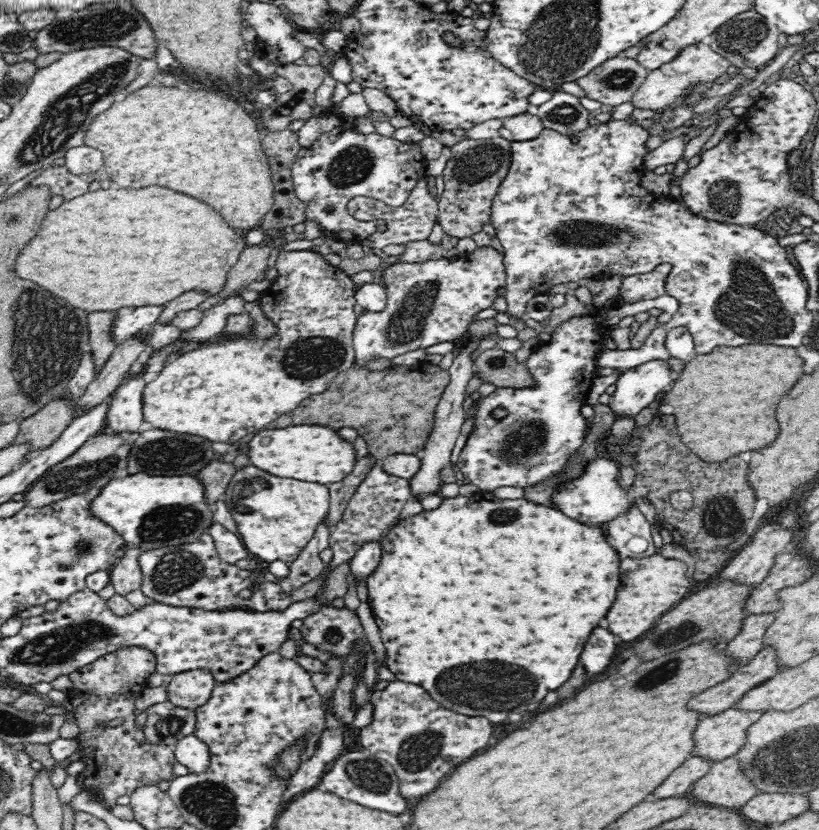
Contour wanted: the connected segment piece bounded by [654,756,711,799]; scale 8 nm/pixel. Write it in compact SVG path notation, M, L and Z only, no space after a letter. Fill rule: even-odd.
M689 756L676 768L676 772L672 772L672 776L668 776L668 780L664 780L664 784L660 784L654 790L654 796L662 799L680 797L681 794L690 790L690 786L696 780L708 772L710 766L710 761L706 761L702 757Z

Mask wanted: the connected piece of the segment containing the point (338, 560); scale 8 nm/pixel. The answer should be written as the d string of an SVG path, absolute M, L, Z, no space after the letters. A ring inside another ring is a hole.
M379 462L373 463L370 471L350 498L342 518L330 531L329 546L333 550L333 559L328 569L331 571L336 566L348 562L364 542L381 540L382 534L400 519L400 513L412 494L410 479L389 474L382 469Z

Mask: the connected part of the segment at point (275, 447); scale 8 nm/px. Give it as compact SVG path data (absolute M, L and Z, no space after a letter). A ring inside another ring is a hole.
M300 424L280 430L266 430L262 436L254 436L248 442L248 458L256 468L271 476L325 485L342 480L355 466L352 443L340 439L337 430L324 425Z

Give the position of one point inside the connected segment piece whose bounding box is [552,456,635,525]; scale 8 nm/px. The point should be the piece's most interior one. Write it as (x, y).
(597, 496)

